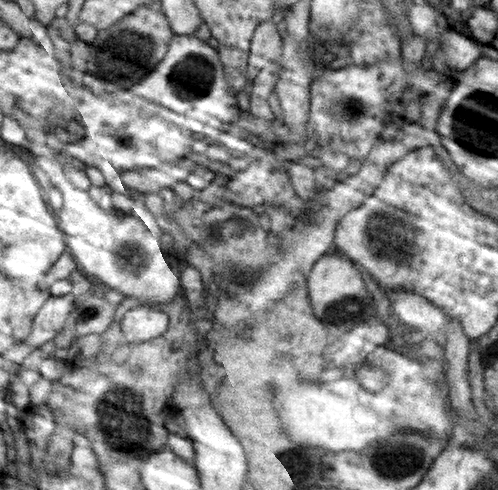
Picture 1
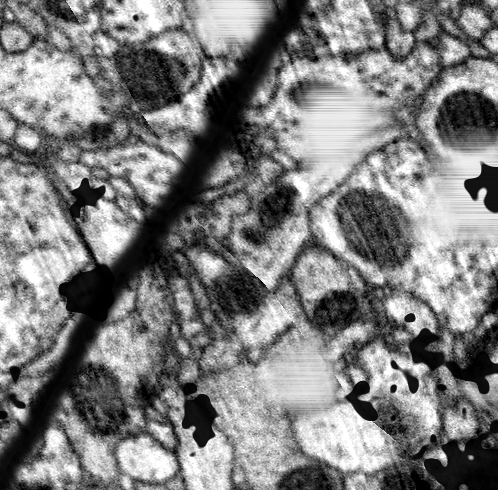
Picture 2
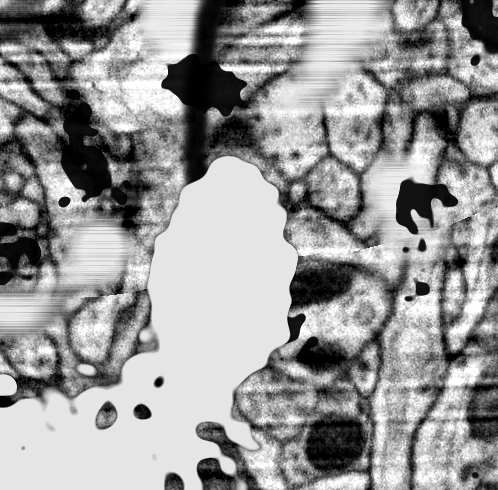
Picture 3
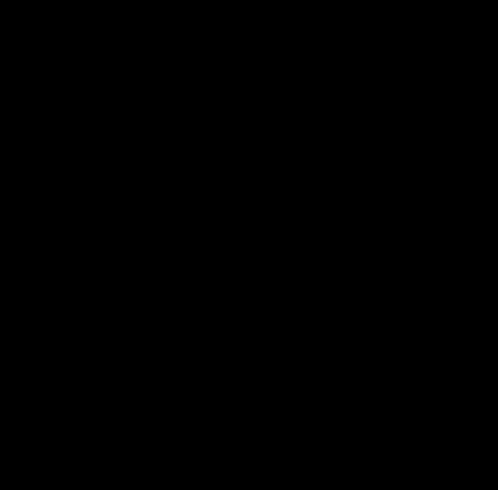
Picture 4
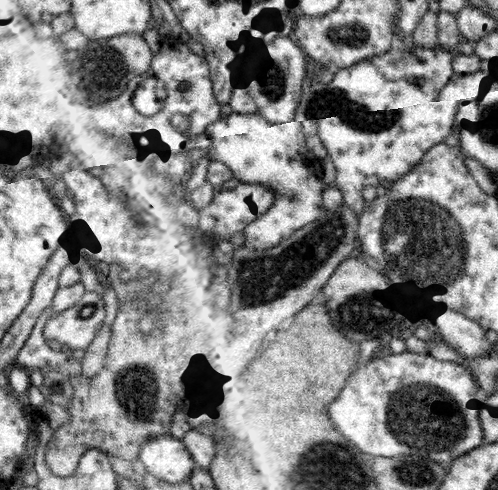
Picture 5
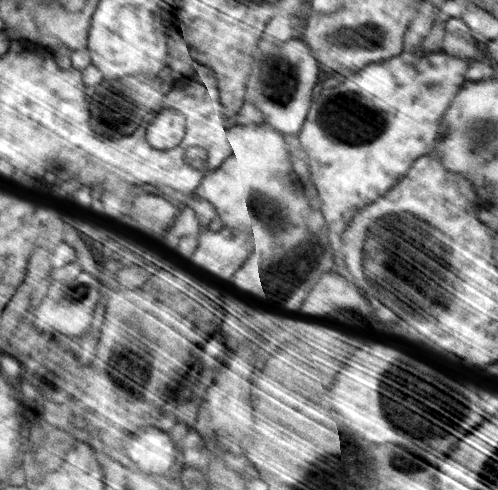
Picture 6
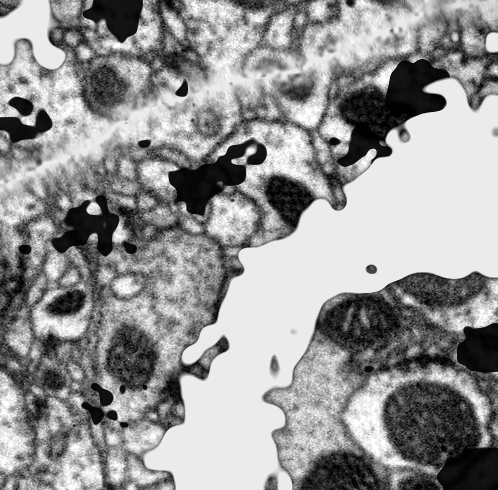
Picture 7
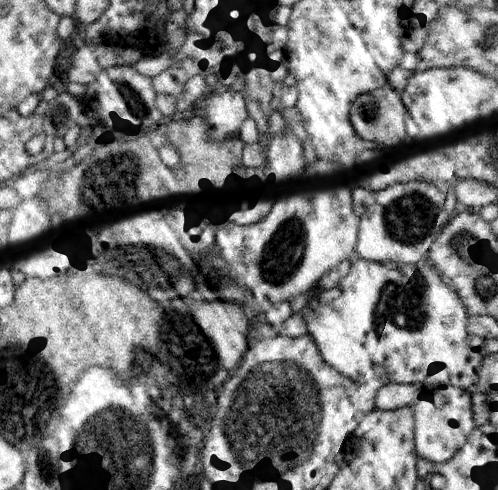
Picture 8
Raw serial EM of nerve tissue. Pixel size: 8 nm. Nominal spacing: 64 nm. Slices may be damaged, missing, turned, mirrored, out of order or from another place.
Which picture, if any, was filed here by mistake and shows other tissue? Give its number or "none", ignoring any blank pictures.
3

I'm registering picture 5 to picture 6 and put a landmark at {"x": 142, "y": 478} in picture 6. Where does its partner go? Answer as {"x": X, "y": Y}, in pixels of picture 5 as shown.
{"x": 153, "y": 482}

